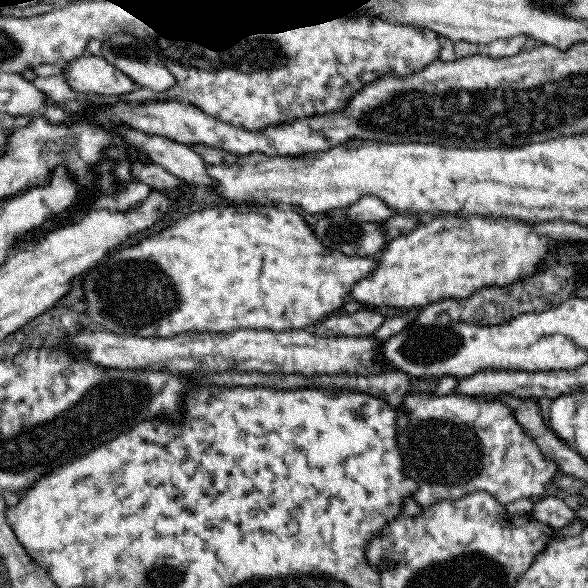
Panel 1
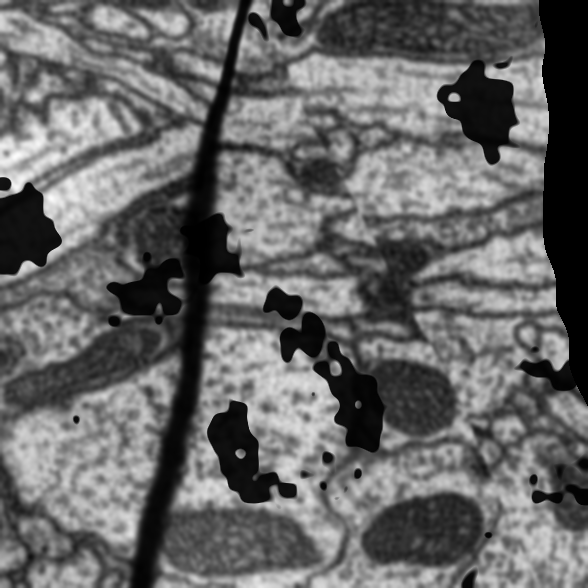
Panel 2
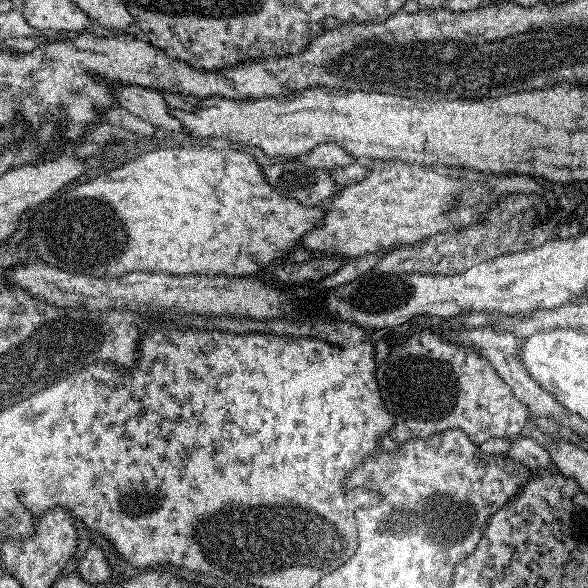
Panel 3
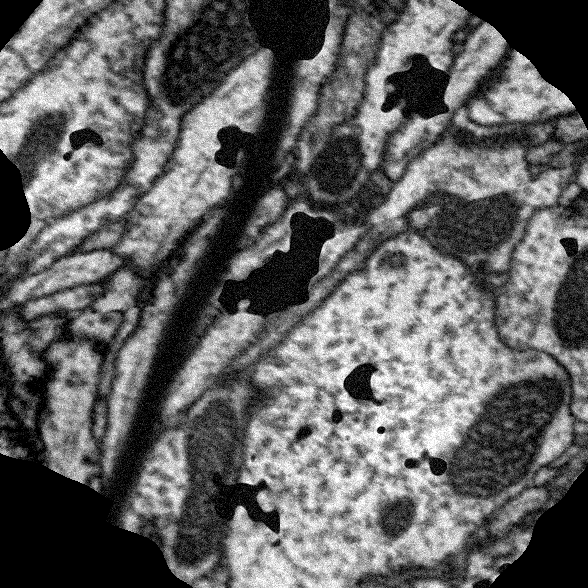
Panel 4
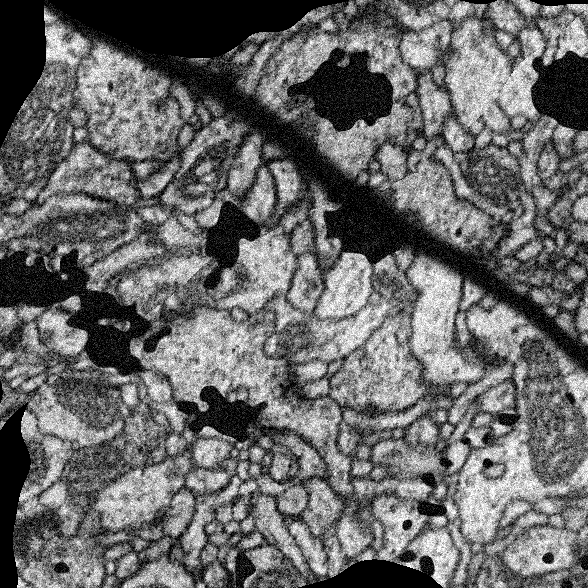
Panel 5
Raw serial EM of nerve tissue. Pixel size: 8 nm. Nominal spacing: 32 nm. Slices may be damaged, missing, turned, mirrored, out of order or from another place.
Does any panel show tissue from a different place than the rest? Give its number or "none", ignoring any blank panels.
5

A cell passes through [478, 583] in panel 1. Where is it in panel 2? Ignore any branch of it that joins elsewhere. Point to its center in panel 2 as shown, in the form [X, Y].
[417, 518]

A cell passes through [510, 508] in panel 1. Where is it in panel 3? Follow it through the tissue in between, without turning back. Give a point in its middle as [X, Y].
[497, 446]

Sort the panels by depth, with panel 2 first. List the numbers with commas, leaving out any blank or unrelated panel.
2, 4, 1, 3

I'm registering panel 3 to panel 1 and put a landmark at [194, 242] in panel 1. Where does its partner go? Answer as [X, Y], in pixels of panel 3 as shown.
[150, 184]

